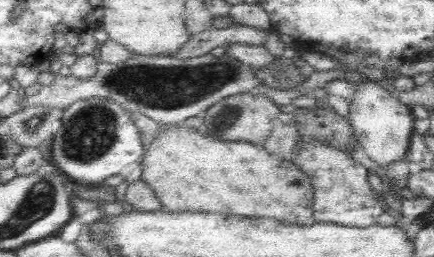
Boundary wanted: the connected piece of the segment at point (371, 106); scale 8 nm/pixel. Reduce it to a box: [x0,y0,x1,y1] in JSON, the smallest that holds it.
[349,83,415,170]

